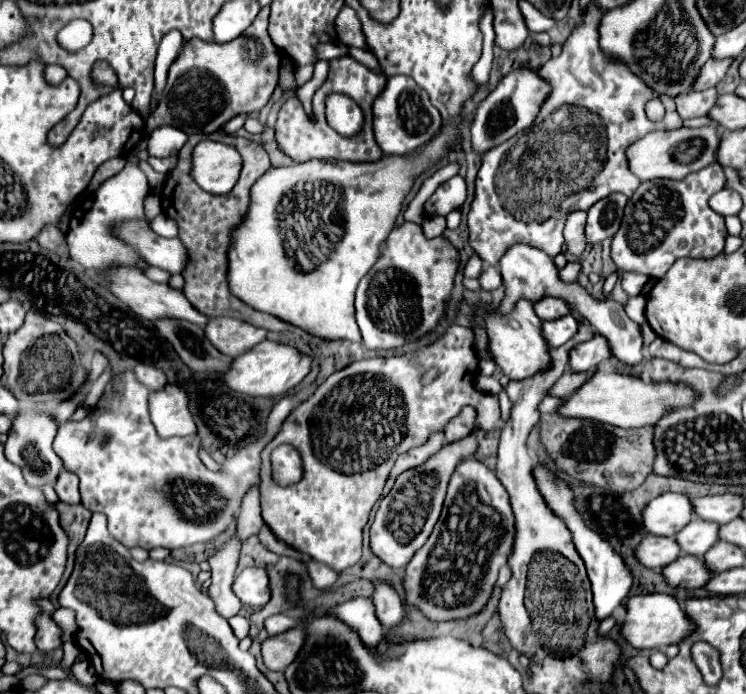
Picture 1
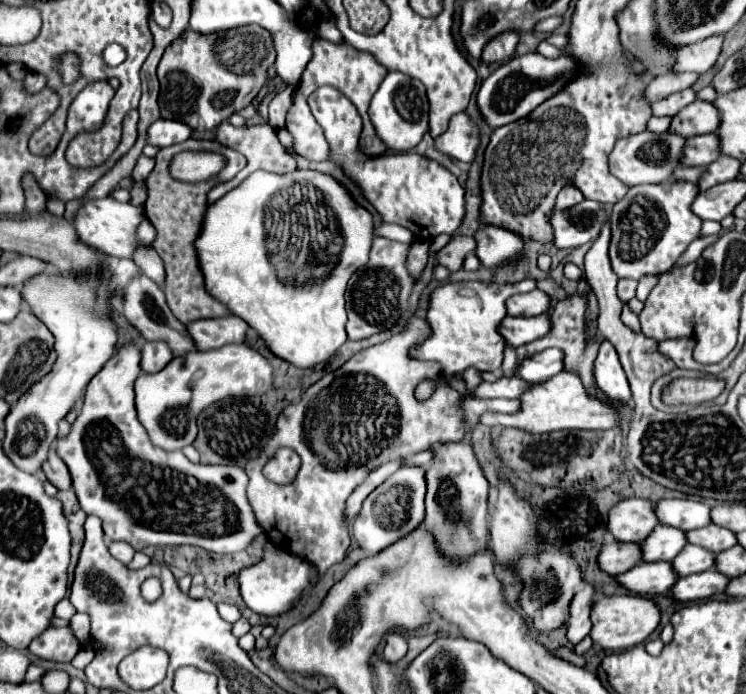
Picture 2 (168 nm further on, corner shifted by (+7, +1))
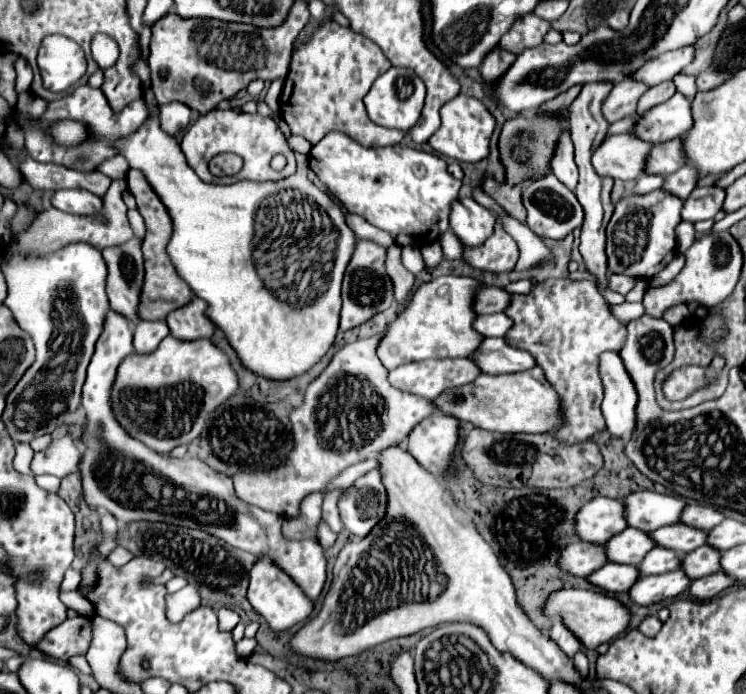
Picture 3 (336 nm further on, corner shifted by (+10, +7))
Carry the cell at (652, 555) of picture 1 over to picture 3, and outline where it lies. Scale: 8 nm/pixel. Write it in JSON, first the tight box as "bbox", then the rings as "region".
{"bbox":[558,540,606,576],"region":[[[574,540],[558,554],[558,566],[572,576],[588,576],[590,572],[604,564],[606,554],[602,550],[602,544]]]}

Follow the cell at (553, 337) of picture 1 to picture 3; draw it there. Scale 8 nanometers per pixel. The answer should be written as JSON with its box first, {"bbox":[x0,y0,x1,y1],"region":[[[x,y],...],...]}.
{"bbox":[474,314,512,336],"region":[[[478,314],[474,330],[480,336],[504,336],[512,328],[512,320],[506,314]]]}

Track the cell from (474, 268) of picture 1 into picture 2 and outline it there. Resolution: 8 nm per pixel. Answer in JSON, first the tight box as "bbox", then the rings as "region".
{"bbox":[439,236,477,272],"region":[[[453,236],[449,240],[449,244],[439,252],[439,264],[447,266],[451,272],[457,272],[463,268],[463,262],[465,262],[465,256],[469,252],[473,252],[477,246],[475,238],[471,236]]]}

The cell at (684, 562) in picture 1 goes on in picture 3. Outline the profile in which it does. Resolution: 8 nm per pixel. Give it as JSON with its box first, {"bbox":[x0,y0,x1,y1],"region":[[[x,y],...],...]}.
{"bbox":[586,562,640,592],"region":[[[608,562],[602,568],[594,570],[590,576],[586,576],[586,580],[590,580],[590,584],[598,586],[604,592],[626,592],[638,580],[638,576],[640,574],[636,566]]]}

